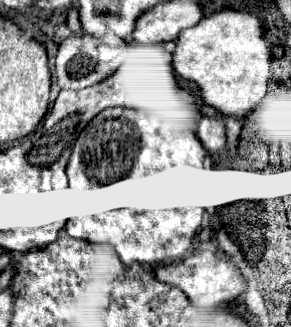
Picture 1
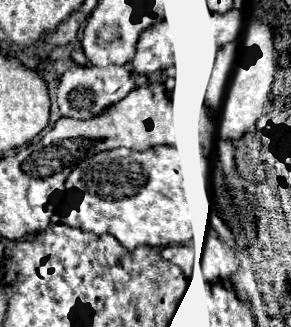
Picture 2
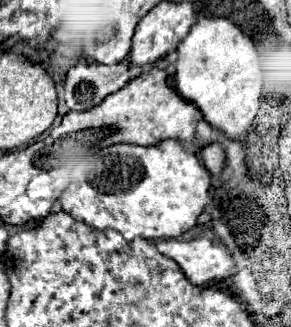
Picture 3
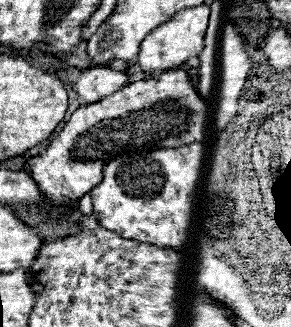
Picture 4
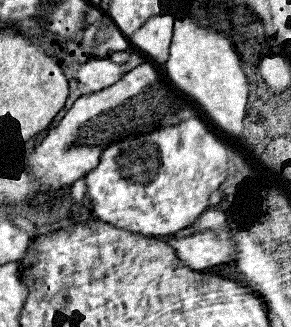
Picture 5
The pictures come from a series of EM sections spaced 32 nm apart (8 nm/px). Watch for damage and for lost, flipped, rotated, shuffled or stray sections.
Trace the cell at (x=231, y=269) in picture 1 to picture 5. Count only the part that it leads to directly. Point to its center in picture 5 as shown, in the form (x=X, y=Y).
(x=198, y=251)

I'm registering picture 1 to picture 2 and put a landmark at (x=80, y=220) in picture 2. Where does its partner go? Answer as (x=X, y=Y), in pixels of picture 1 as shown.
(x=86, y=231)

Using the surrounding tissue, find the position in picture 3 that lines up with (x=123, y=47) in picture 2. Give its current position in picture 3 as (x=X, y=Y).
(x=122, y=42)

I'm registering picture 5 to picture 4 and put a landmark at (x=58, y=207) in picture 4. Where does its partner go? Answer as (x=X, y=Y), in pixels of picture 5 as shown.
(x=47, y=199)

